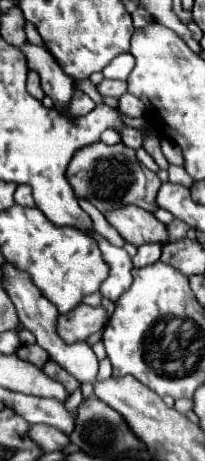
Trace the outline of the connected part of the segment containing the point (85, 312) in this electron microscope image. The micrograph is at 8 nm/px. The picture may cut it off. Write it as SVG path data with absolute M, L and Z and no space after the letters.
M77 305L73 311L59 315L59 335L67 343L85 341L89 335L99 333L107 327L109 313L103 305L89 307L89 305Z

